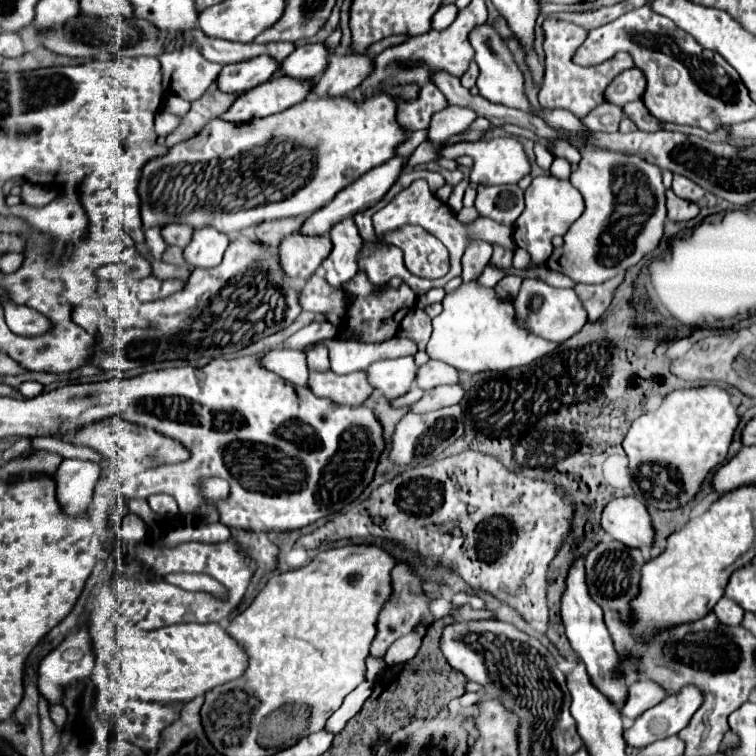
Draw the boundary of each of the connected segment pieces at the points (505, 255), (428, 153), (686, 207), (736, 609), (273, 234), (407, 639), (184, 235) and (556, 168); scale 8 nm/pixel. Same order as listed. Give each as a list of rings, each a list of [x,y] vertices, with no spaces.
[[[494,246],[490,263],[499,269],[509,269],[512,267],[513,253],[513,250],[504,249],[500,246]]]
[[[422,142],[414,152],[412,156],[406,160],[406,168],[414,168],[416,164],[422,164],[422,162],[432,162],[432,160],[438,160],[436,156],[436,150],[440,148],[440,144],[430,144],[430,142]]]
[[[666,190],[666,208],[668,208],[668,218],[674,220],[674,222],[692,220],[698,214],[698,206],[696,204],[678,198],[672,190]]]
[[[722,598],[714,606],[714,614],[726,626],[740,626],[742,624],[742,618],[744,618],[744,610],[736,602],[732,602],[728,598]]]
[[[306,216],[298,218],[282,218],[282,220],[272,220],[272,222],[262,222],[256,226],[256,242],[264,244],[268,248],[276,248],[280,240],[292,232],[296,232]]]
[[[416,634],[402,636],[402,638],[398,638],[398,640],[388,648],[384,660],[386,660],[388,664],[402,664],[402,662],[410,660],[410,658],[418,652],[420,642],[422,642],[422,638],[416,636]]]
[[[176,224],[176,226],[164,226],[162,228],[162,238],[164,238],[164,242],[168,246],[180,246],[180,248],[184,248],[190,242],[192,232],[194,230],[190,226],[180,226],[180,224]]]
[[[555,158],[554,164],[550,167],[550,172],[562,180],[569,179],[572,172],[571,164],[564,158]]]

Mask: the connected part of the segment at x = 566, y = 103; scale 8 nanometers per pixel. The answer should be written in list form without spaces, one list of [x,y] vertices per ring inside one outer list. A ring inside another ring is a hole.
[[[546,18],[544,24],[544,52],[546,52],[546,76],[540,88],[540,108],[542,110],[568,110],[578,118],[584,118],[592,108],[596,108],[598,104],[604,102],[604,90],[606,86],[624,70],[632,68],[634,62],[626,52],[618,52],[614,54],[610,60],[598,64],[598,66],[576,66],[572,62],[572,54],[576,52],[576,48],[586,40],[588,32],[584,28],[572,22],[562,22],[562,20],[554,20],[554,18]]]

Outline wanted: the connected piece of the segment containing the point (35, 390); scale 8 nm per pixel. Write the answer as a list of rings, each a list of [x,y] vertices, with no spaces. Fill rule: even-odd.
[[[22,382],[18,390],[22,392],[24,398],[34,398],[34,396],[42,394],[42,384],[38,384],[38,382]]]

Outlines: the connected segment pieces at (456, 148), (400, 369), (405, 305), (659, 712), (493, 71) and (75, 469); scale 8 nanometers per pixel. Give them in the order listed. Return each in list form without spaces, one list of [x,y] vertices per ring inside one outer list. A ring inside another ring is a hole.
[[[494,138],[494,140],[478,140],[470,144],[454,144],[454,146],[444,146],[440,150],[440,157],[456,159],[457,157],[472,156],[474,165],[470,174],[470,182],[475,185],[494,186],[494,184],[516,184],[522,176],[530,172],[530,162],[528,156],[522,150],[522,144],[516,138]]]
[[[406,356],[406,358],[374,362],[368,366],[366,374],[372,388],[378,390],[386,400],[392,400],[410,390],[410,386],[414,384],[416,366],[414,358]]]
[[[358,272],[358,276],[352,278],[352,282],[348,282],[348,286],[344,290],[352,292],[356,296],[352,306],[348,306],[348,312],[345,315],[345,322],[348,323],[344,323],[344,326],[354,334],[352,340],[361,342],[382,342],[382,340],[396,336],[402,318],[416,304],[416,294],[406,284],[402,284],[400,288],[386,288],[386,290],[378,292],[378,286],[372,286],[364,272]]]
[[[688,686],[676,696],[666,696],[660,704],[646,710],[630,728],[624,730],[624,740],[628,746],[644,748],[660,738],[678,734],[698,706],[700,690],[696,690],[696,686]]]
[[[488,24],[478,26],[476,30],[472,30],[470,44],[476,50],[474,60],[480,66],[480,76],[478,76],[478,82],[476,82],[480,94],[484,98],[488,98],[490,102],[498,102],[498,104],[504,104],[504,106],[510,106],[510,108],[518,108],[518,110],[530,112],[530,104],[528,104],[526,96],[522,94],[522,82],[524,82],[522,72],[514,64],[512,54],[508,52],[504,40],[496,34],[496,30],[492,26],[488,26]]]
[[[62,460],[54,478],[58,502],[68,516],[86,514],[88,506],[92,504],[92,490],[98,474],[100,468],[94,462]]]

